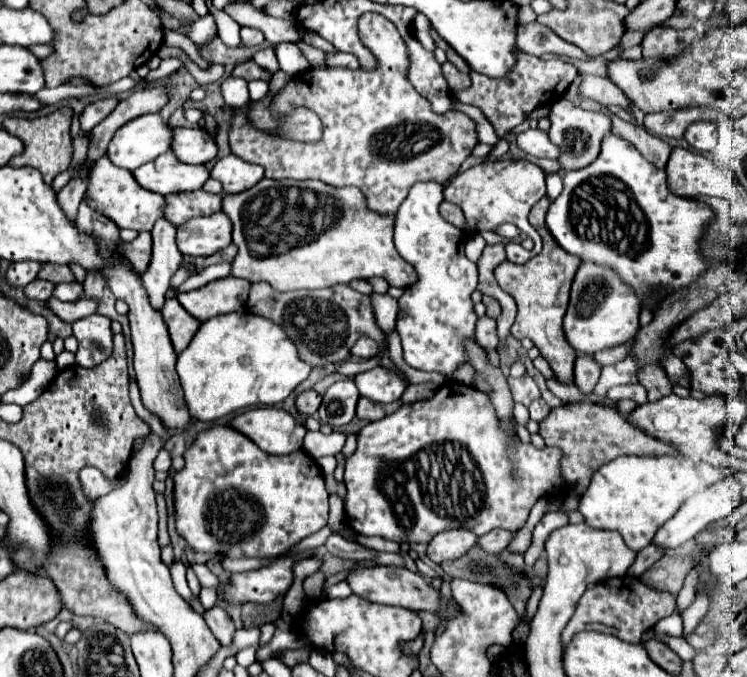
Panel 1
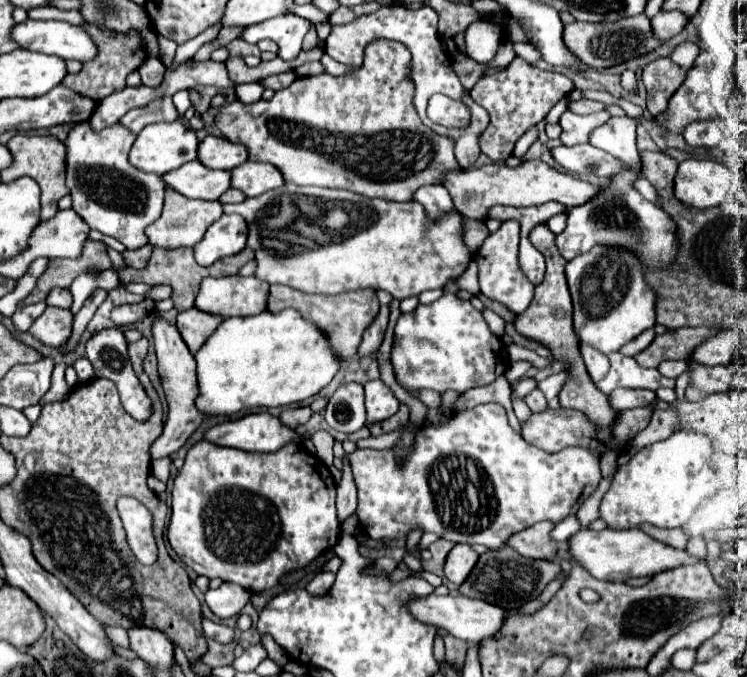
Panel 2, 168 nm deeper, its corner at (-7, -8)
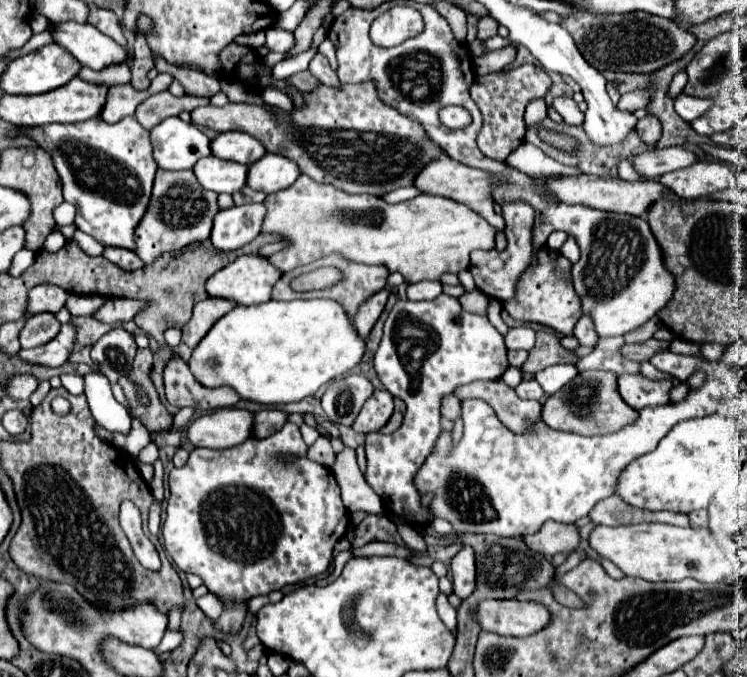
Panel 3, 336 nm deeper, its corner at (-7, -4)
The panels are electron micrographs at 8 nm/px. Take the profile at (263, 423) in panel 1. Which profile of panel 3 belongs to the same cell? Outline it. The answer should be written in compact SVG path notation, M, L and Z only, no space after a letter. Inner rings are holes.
M216 409L196 417L188 429L186 439L194 447L228 449L250 439L254 415L246 409Z

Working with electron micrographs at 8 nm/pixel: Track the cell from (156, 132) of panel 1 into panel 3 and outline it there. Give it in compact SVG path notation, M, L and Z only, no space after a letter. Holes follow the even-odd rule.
M170 117L162 121L158 127L150 131L152 147L154 147L154 159L158 167L168 169L168 171L182 171L182 169L192 169L198 159L208 157L210 151L210 139L194 125L194 123L184 123L180 117Z

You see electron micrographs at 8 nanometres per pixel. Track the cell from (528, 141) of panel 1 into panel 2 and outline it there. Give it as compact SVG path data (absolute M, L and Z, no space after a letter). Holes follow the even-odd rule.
M558 145L552 147L552 157L560 167L574 175L610 177L612 173L620 171L620 161L592 145L574 145L574 147Z

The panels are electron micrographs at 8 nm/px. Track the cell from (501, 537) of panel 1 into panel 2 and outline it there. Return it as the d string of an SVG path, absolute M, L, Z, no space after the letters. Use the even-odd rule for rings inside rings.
M540 521L508 539L508 547L518 551L522 557L528 559L546 559L552 561L556 555L556 541L550 539L550 531L554 529L552 521Z

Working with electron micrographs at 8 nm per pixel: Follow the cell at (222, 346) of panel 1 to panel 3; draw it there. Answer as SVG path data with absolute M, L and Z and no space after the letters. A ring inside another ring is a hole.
M272 299L262 305L238 305L224 315L194 349L188 365L204 387L230 385L242 399L274 405L314 395L334 375L356 367L364 353L366 343L340 303L332 299Z

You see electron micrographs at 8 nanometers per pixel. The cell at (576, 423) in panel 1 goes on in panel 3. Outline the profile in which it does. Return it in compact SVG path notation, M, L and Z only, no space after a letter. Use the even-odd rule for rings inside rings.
M502 379L496 381L474 381L468 383L454 393L458 399L484 399L492 405L498 419L512 429L514 433L524 433L526 427L540 419L542 405L538 401L524 401L516 395L512 387L508 387Z

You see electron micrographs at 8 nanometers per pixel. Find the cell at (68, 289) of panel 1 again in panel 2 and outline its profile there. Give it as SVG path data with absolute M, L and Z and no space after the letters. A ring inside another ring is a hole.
M52 289L48 299L46 299L48 305L54 305L54 307L62 307L62 309L68 309L72 305L72 293L68 289Z

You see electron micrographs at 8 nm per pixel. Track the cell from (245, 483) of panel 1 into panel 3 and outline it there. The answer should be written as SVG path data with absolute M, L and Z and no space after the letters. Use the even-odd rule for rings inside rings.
M286 423L276 435L266 439L248 439L232 449L194 449L182 469L172 469L168 477L170 497L162 535L166 551L184 573L198 575L208 591L224 603L222 615L214 627L226 635L242 629L248 609L226 609L228 605L246 607L252 597L268 595L286 585L324 573L332 559L334 543L348 531L348 509L340 499L340 487L330 469L306 457L308 445L302 441L300 429ZM280 455L298 455L294 463L282 463Z

